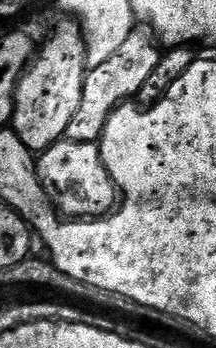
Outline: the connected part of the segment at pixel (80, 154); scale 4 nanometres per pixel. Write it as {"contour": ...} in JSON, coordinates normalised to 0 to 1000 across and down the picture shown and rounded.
{"contour":[[[310,405],[245,411],[171,454],[181,514],[255,601],[329,632],[454,632],[519,612],[542,592],[542,537],[468,460],[454,417],[435,405]]]}

